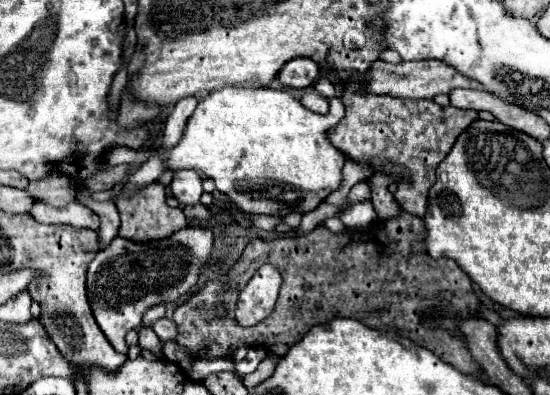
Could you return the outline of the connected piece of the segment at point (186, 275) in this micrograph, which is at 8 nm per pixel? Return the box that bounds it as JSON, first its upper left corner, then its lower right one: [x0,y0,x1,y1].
[88,226,212,354]

